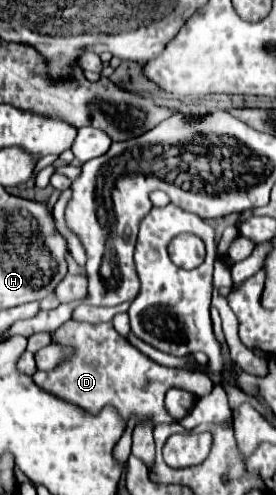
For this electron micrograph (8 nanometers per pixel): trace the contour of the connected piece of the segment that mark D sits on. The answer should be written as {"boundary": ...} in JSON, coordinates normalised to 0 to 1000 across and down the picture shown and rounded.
{"boundary":[[[246,646],[210,671],[188,671],[203,695],[261,699],[275,711],[268,719],[210,739],[196,752],[130,752],[116,764],[145,784],[167,784],[181,796],[254,808],[261,816],[283,816],[326,832],[355,832],[384,816],[406,816],[428,824],[449,848],[471,844],[478,832],[493,832],[500,853],[536,840],[558,848],[558,857],[641,853],[623,844],[594,820],[594,802],[616,784],[667,784],[688,792],[710,792],[717,804],[768,792],[775,776],[768,768],[728,752],[681,752],[659,743],[601,743],[580,735],[558,735],[551,727],[529,727],[514,711],[500,711],[457,683],[442,683],[406,651],[384,655],[312,655],[312,651],[268,651]]]}

